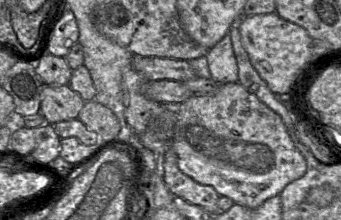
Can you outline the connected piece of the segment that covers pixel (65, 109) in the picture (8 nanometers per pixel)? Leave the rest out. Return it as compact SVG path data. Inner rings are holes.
M44 85L41 91L40 114L47 123L77 119L85 101L69 85Z

